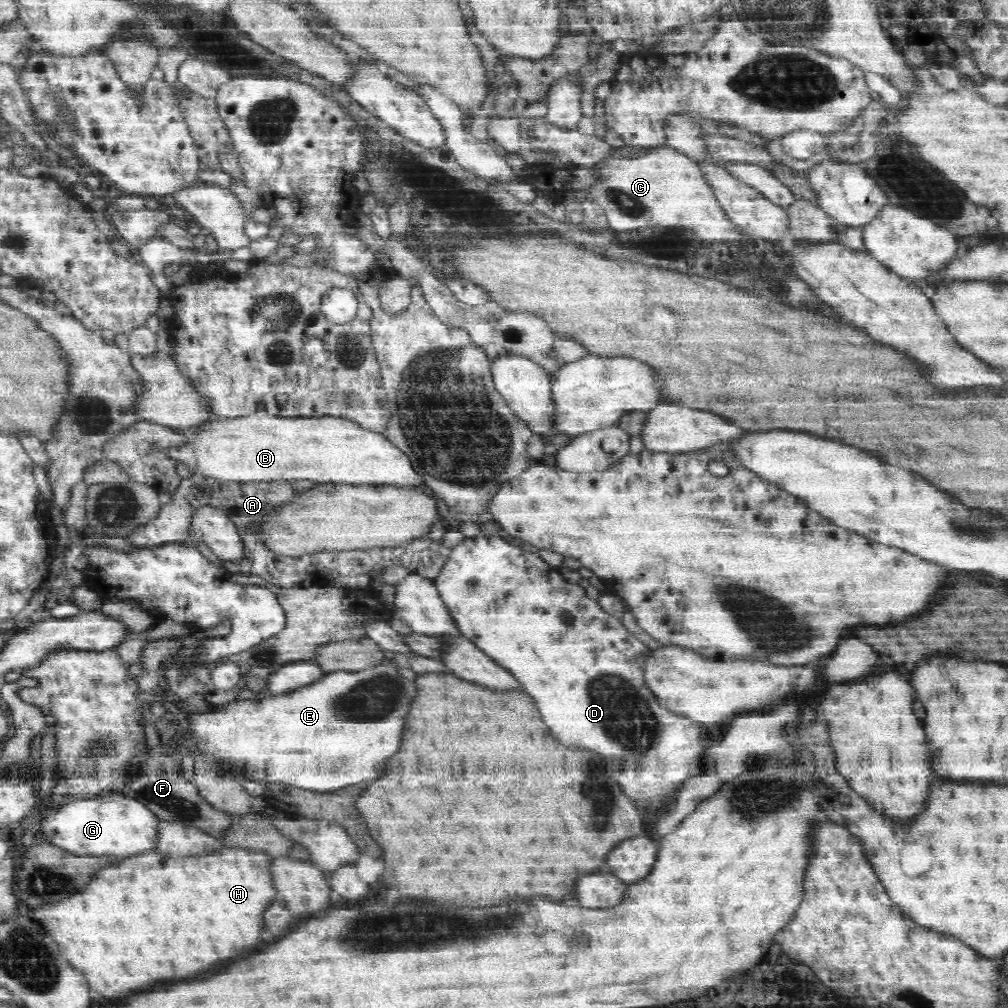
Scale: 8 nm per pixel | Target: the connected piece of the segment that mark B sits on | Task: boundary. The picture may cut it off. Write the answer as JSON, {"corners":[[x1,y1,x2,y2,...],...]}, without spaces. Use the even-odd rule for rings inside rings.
{"corners":[[258,411,250,416,212,421,201,426,197,437,186,446,176,447,171,457,185,463,190,472,238,482,306,478,316,484,410,487,425,482,408,455,384,432,368,430,355,420,336,416,294,418]]}

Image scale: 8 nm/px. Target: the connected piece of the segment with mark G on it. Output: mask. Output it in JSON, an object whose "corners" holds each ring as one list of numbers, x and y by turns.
{"corners":[[124,794,102,796,70,802,58,812,46,810,42,823,37,827,39,839,65,848,74,854,114,854,114,856,137,857,154,851,160,840,162,820,142,802]]}

